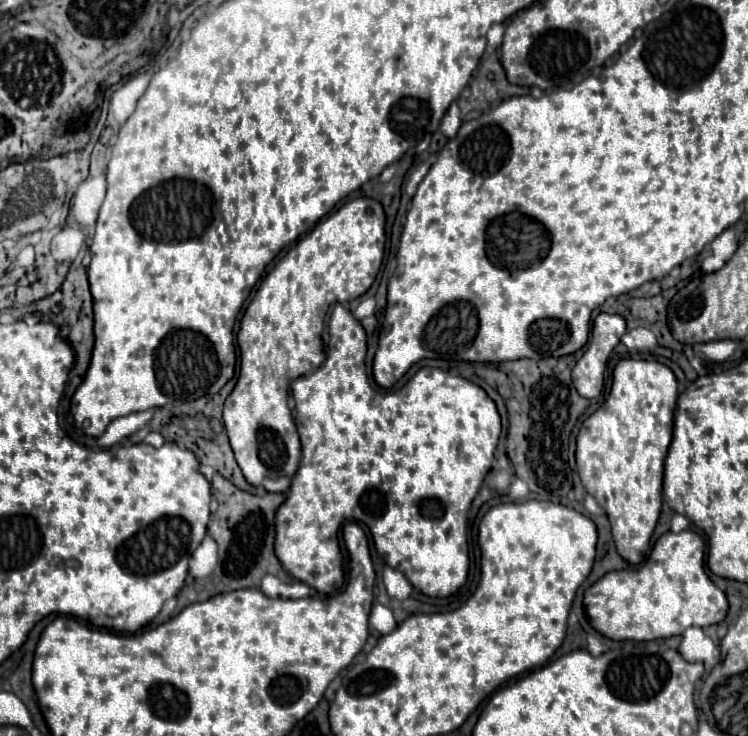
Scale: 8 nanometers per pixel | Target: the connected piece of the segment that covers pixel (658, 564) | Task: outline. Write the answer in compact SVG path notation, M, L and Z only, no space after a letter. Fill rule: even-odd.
M684 530L678 534L666 532L656 540L648 560L642 566L604 574L584 592L584 606L590 624L596 632L600 632L610 640L638 640L638 642L670 638L682 634L688 626L704 628L710 624L718 624L726 618L728 612L728 600L724 592L716 588L716 584L704 572L704 540L694 530Z

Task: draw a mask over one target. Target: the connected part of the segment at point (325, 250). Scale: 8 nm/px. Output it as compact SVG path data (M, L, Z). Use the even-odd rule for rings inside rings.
M354 198L342 204L336 212L320 220L312 232L300 238L286 252L286 256L278 260L246 308L236 336L240 346L240 376L224 402L224 426L230 438L230 446L236 454L236 462L250 484L264 486L268 492L288 490L302 454L296 424L288 406L288 384L290 380L312 372L324 362L322 340L316 334L322 334L324 316L328 314L330 306L362 296L376 280L384 256L384 222L386 216L378 200Z

